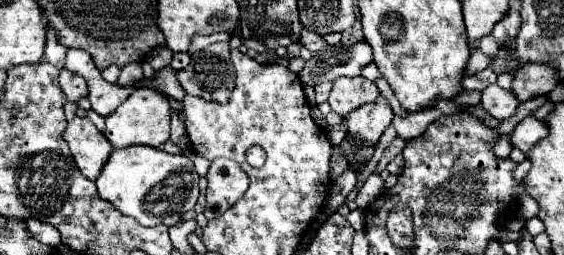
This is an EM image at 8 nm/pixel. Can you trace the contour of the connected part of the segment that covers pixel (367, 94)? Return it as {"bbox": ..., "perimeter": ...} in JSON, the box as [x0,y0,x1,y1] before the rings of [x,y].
{"bbox":[330,76,380,116],"perimeter":[[[356,76],[356,78],[338,78],[334,80],[334,88],[330,92],[330,106],[336,114],[346,116],[348,112],[376,100],[380,96],[374,82]]]}

